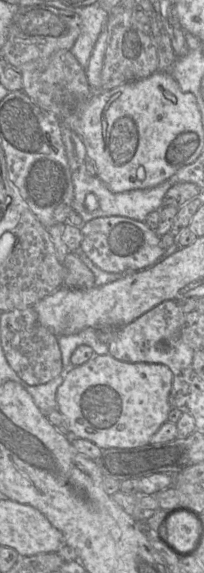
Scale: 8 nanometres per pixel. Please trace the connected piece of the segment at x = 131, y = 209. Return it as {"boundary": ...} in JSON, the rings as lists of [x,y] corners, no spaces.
{"boundary":[[[62,123],[62,140],[74,186],[74,199],[72,209],[75,210],[86,223],[98,217],[123,216],[145,222],[149,213],[160,210],[163,207],[163,199],[166,192],[175,184],[172,184],[170,177],[165,182],[148,189],[136,189],[122,193],[113,193],[102,180],[96,175],[87,171],[86,147],[80,138],[71,128]]]}

